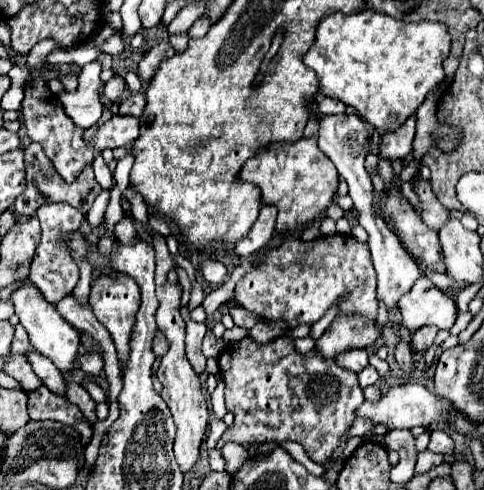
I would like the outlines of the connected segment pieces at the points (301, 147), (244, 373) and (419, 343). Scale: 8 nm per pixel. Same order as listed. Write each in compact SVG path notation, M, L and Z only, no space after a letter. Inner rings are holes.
M309 137L299 139L297 143L273 143L265 151L259 151L243 165L237 183L251 183L259 187L261 203L277 207L279 215L275 229L283 233L317 219L333 201L337 191L337 179L337 169L333 169L329 157L325 157L325 153L317 149L317 139Z
M245 337L241 341L225 345L225 349L219 355L219 367L225 381L225 403L227 411L235 415L235 423L225 429L223 437L219 439L219 447L227 441L235 443L281 443L281 441L297 441L307 451L309 459L325 465L331 455L341 445L341 439L345 433L349 433L355 411L361 401L365 401L363 391L357 383L357 373L337 367L335 361L323 359L317 353L309 351L305 355L299 355L293 347L291 339L275 339L271 343L259 345L253 339Z
M423 327L423 329L419 329L417 333L411 335L411 347L413 347L415 351L425 351L425 349L429 349L429 347L433 345L433 341L435 341L437 331L439 331L437 327Z

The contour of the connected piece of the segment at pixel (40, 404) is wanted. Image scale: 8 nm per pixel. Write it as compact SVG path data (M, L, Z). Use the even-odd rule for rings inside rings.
M41 385L39 389L29 393L29 417L33 421L53 419L53 421L71 425L81 433L85 445L91 439L91 423L87 423L87 419L79 411L79 407L73 405L71 401L67 401L65 397L51 393L45 385Z

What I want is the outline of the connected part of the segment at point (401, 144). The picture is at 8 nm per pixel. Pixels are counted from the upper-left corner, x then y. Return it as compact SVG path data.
M411 115L399 129L387 131L381 137L381 155L387 159L407 157L411 153L413 135L415 135L415 115Z

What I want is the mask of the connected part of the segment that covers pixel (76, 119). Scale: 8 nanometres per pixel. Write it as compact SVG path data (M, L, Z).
M97 61L87 63L79 73L77 89L73 93L63 91L57 95L65 113L81 129L95 125L103 113L101 91L99 91L101 89L99 73L101 73L101 65Z

